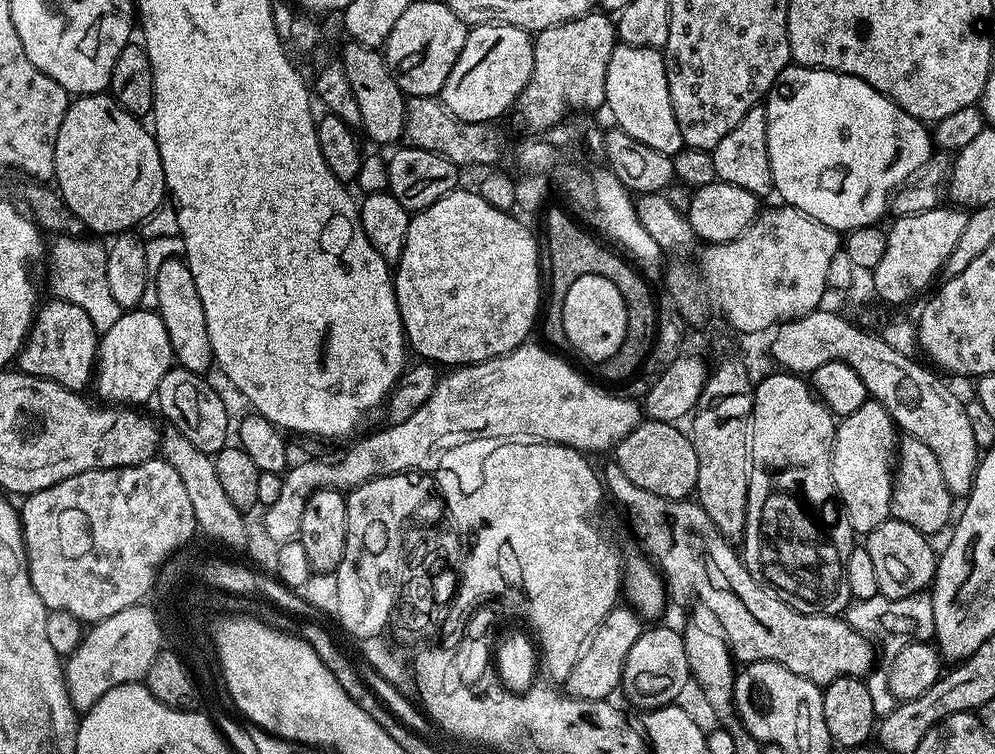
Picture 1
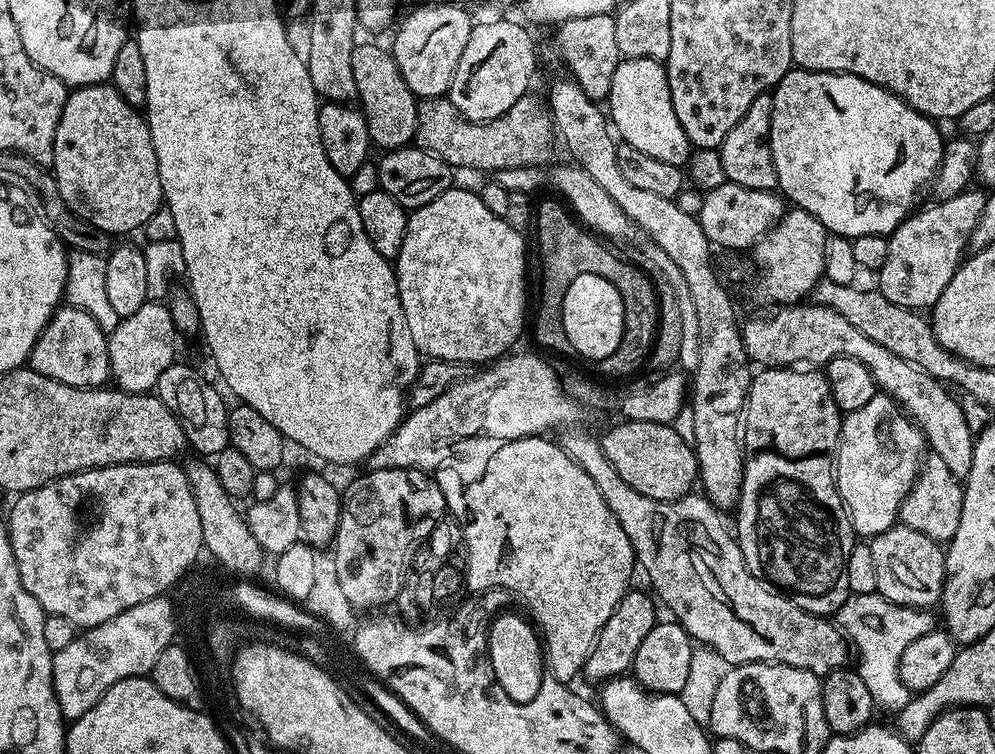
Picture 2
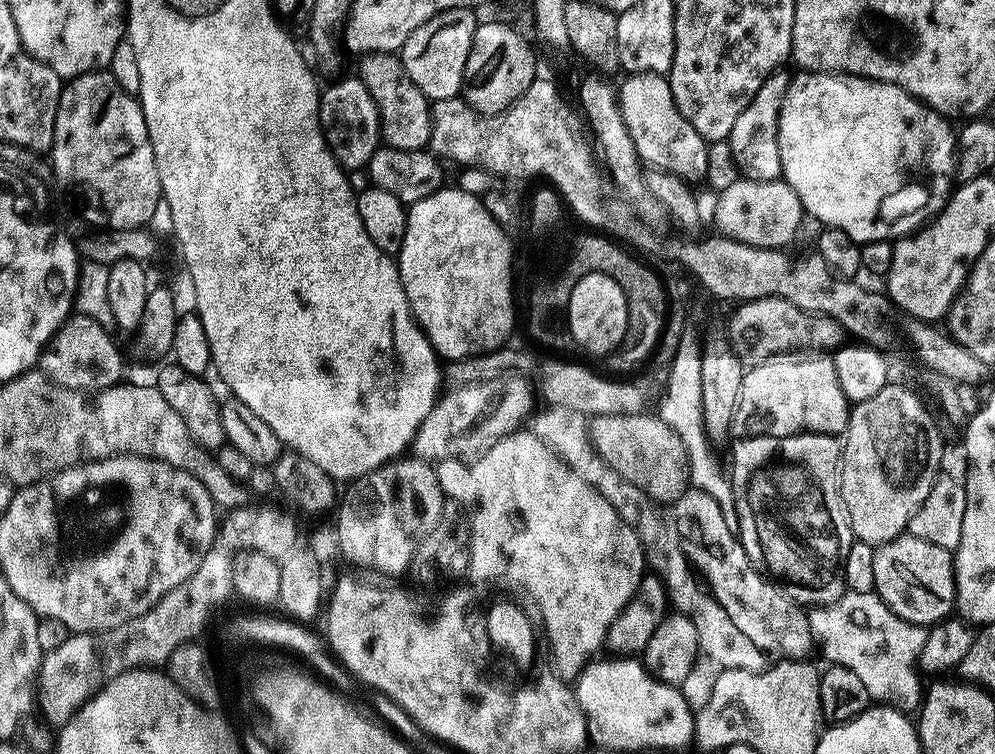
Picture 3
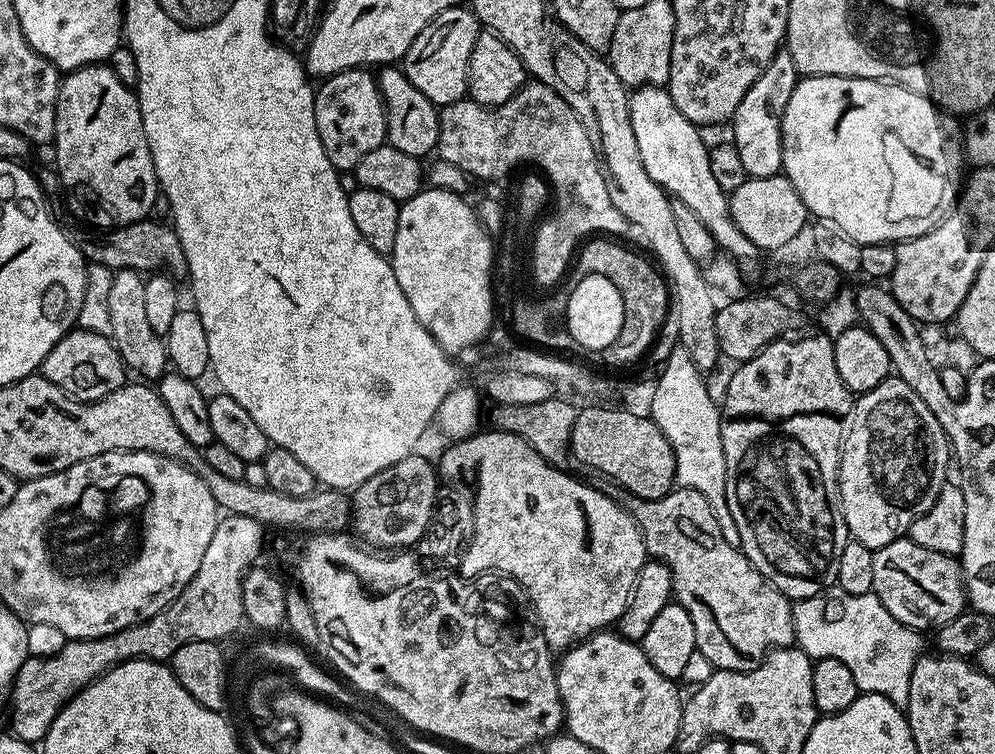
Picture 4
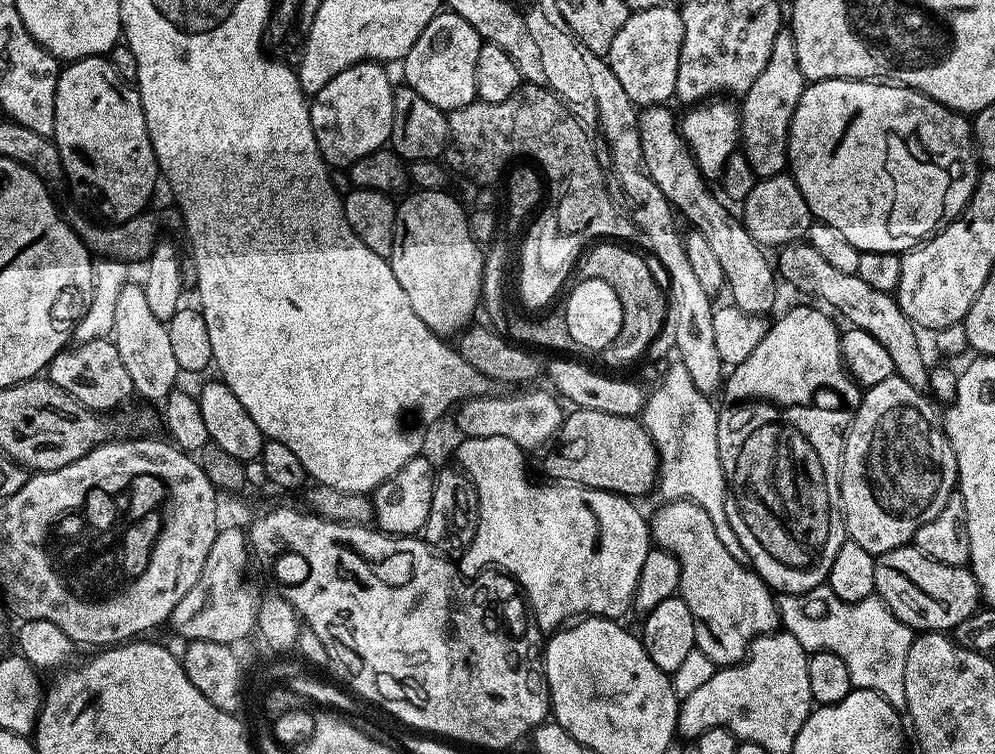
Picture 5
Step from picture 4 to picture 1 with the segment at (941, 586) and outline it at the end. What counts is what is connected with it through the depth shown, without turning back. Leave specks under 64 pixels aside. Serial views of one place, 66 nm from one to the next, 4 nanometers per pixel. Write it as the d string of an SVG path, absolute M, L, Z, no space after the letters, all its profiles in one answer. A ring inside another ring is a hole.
M889 518L872 532L863 537L862 547L874 562L874 575L878 578L880 595L892 600L923 593L936 578L937 549L932 549L933 541L923 536L914 526Z

